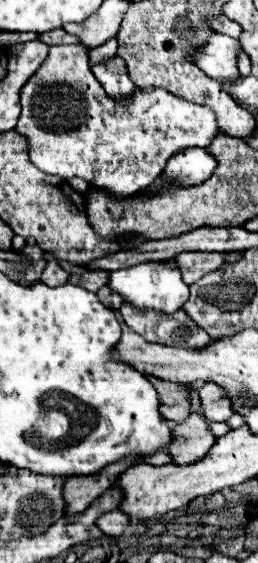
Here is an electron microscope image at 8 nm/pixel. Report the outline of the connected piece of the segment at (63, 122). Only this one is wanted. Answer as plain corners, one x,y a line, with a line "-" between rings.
79,44
49,48
47,60
21,88
21,108
17,132
29,138
31,162
41,172
63,180
79,176
89,186
107,190
117,198
131,196
149,186
163,172
163,166
175,152
193,146
207,146
209,140
219,134
211,110
171,96
171,92
165,92
163,88
139,90
131,100
127,100
127,104
115,104
115,100
103,92
103,86
93,76
89,56
83,48
79,48

